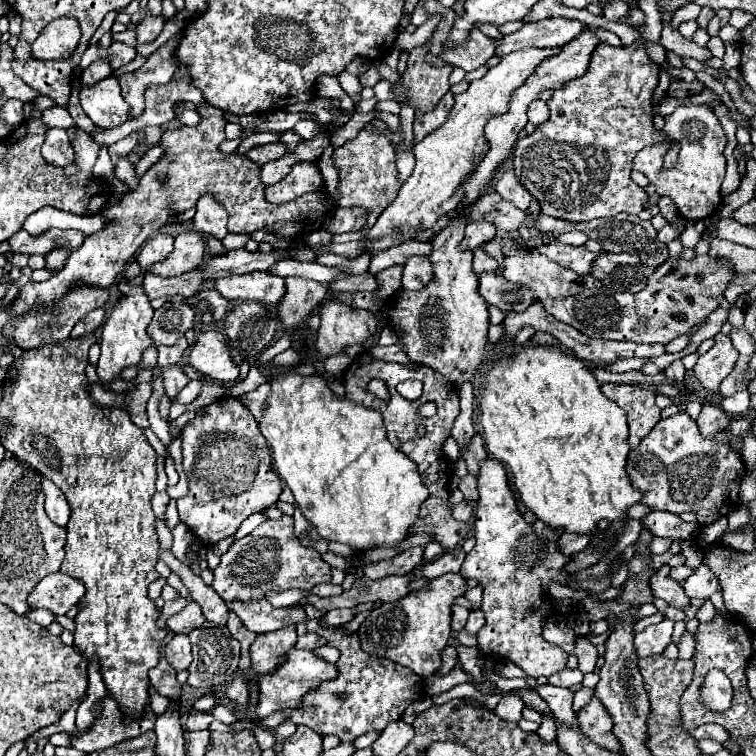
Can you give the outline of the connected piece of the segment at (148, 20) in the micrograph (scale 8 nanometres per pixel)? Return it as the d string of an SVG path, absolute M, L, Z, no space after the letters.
M147 14L147 16L141 20L141 24L137 26L137 42L139 42L139 44L153 42L153 40L161 34L163 24L165 24L163 14L159 14L159 16Z

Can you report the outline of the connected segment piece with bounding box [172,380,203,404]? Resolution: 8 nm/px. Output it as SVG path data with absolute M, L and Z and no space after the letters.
M191 380L172 403L189 404L193 402L199 395L202 385L200 380Z

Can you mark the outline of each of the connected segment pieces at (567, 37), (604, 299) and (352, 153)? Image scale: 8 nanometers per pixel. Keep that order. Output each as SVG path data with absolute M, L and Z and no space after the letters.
M545 18L539 22L531 22L531 24L525 24L521 30L505 36L497 44L495 56L503 56L529 46L537 46L537 48L563 46L571 42L577 34L581 34L583 28L585 24L577 20L567 20L567 18Z
M505 244L503 254L503 278L529 286L545 310L559 322L571 324L589 338L631 340L639 344L669 344L673 338L689 334L695 326L705 326L707 316L721 306L727 286L735 280L735 272L721 270L721 266L717 266L717 258L709 254L695 256L693 260L669 258L655 270L645 290L629 294L605 290L597 278L565 270L535 248L527 250Z
M361 130L355 140L347 141L343 146L333 151L335 166L339 168L339 206L363 206L369 210L369 220L375 222L377 216L395 200L399 190L397 168L395 168L395 150L389 138L381 134L371 134Z

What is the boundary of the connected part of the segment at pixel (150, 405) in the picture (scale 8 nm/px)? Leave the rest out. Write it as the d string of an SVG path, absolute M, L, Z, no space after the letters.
M155 368L153 374L155 374L155 380L153 380L155 390L153 390L153 394L151 394L149 402L147 402L147 416L149 416L151 430L157 434L157 438L161 440L161 444L163 444L163 446L169 446L171 440L173 440L171 434L169 434L169 424L167 424L167 420L161 418L161 414L159 414L159 410L157 410L157 404L159 404L157 400L165 394L165 392L163 392L163 386L161 386L161 370Z

